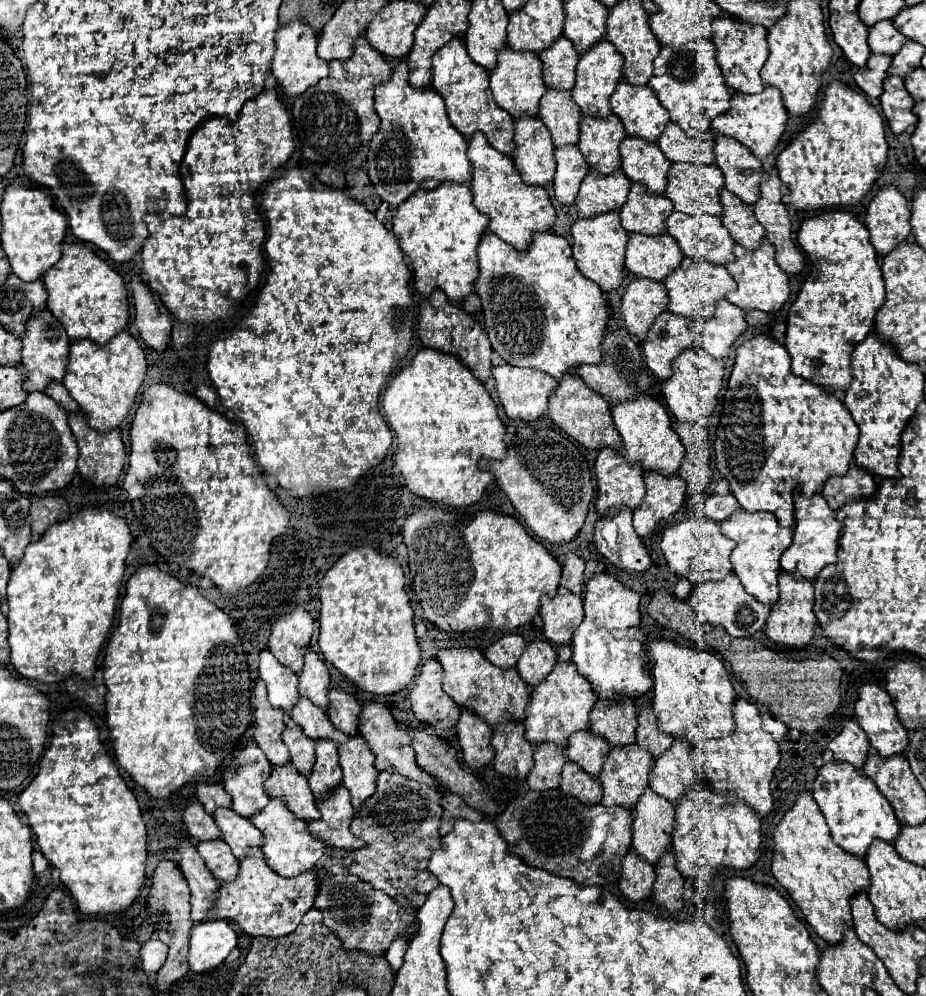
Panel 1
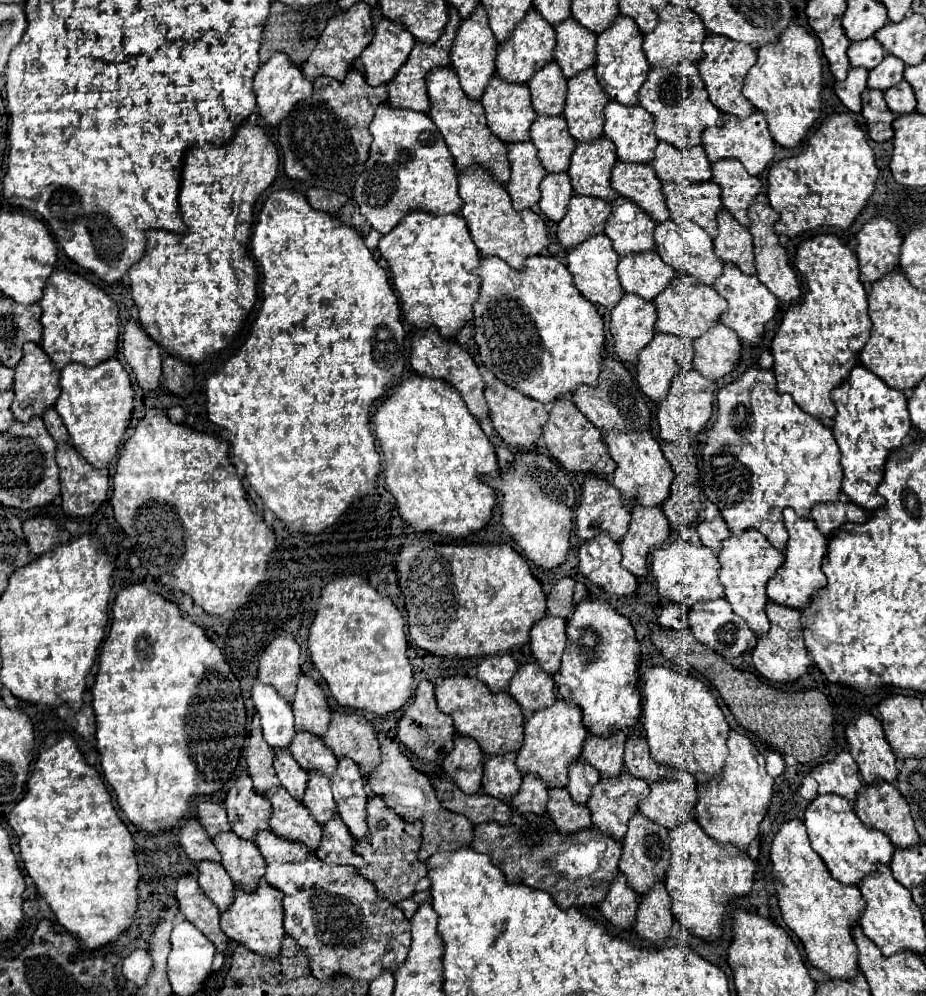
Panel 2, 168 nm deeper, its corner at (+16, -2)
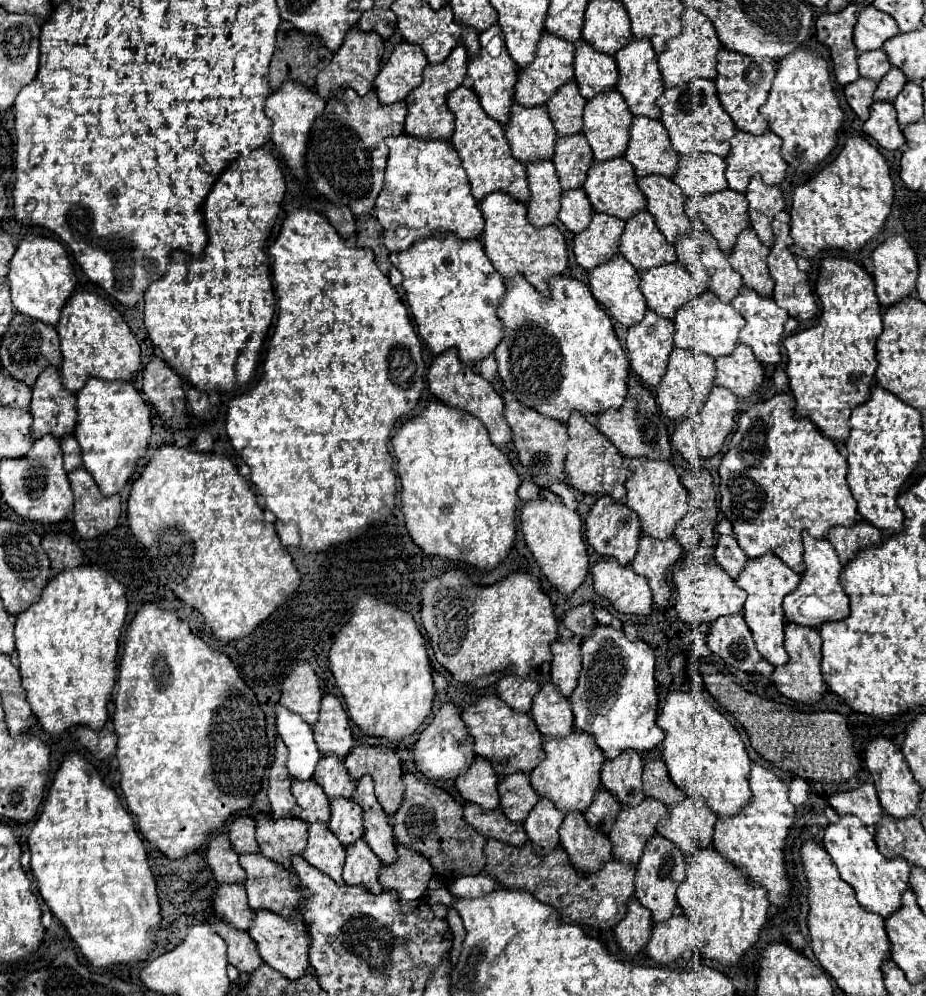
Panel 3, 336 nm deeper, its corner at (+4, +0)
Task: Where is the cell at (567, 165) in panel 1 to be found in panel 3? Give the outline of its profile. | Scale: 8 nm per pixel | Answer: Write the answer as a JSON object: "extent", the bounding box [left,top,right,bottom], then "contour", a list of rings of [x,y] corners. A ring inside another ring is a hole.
{"extent":[558,189,592,233],"contour":[[[568,189],[562,191],[562,207],[558,213],[558,219],[570,229],[572,233],[580,233],[588,223],[592,215],[592,205],[582,189]]]}

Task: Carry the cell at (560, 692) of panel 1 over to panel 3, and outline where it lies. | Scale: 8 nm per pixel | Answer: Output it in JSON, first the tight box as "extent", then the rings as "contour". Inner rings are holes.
{"extent":[530,729,604,811],"contour":[[[574,729],[566,737],[544,737],[542,749],[546,757],[530,773],[532,787],[562,811],[584,811],[600,785],[600,765],[604,763],[604,753],[596,747],[594,737]]]}

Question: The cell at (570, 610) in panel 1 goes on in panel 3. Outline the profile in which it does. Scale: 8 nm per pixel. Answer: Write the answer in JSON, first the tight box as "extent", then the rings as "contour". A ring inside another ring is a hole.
{"extent":[550,639,580,697],"contour":[[[556,639],[552,645],[552,663],[550,675],[552,683],[570,697],[572,689],[576,687],[576,679],[580,673],[580,647],[572,639]]]}

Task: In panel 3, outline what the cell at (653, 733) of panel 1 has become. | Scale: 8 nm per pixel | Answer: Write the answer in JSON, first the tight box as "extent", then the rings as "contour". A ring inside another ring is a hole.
{"extent":[642,759,684,807],"contour":[[[648,759],[644,763],[642,781],[644,781],[644,793],[664,801],[668,807],[682,801],[684,797],[684,791],[672,783],[662,759]]]}

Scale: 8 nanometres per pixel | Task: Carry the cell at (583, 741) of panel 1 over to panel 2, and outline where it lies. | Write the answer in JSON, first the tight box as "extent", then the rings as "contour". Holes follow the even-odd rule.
{"extent":[568,759,600,805],"contour":[[[578,759],[578,763],[570,765],[570,783],[568,783],[568,793],[572,795],[572,799],[580,805],[586,805],[590,795],[592,795],[592,787],[600,781],[600,775],[596,769],[592,769],[592,765],[584,763],[582,759]]]}

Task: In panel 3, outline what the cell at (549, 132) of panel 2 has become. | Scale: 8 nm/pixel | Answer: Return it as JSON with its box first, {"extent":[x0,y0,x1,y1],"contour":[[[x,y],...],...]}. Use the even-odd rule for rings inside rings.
{"extent":[552,133,592,189],"contour":[[[584,133],[558,135],[552,163],[556,167],[556,175],[560,179],[562,189],[582,187],[586,181],[586,171],[592,165],[592,161],[592,149]]]}

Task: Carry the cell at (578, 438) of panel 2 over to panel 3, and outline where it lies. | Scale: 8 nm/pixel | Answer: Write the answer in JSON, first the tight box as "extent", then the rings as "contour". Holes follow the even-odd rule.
{"extent":[564,411,630,501],"contour":[[[574,411],[566,423],[568,427],[568,443],[566,443],[566,463],[564,463],[564,471],[568,475],[568,481],[574,489],[582,491],[582,493],[594,493],[596,497],[602,495],[610,495],[616,501],[624,499],[624,483],[630,477],[630,471],[624,463],[624,457],[620,455],[620,451],[608,441],[608,437],[604,433],[600,433],[596,429],[596,425],[592,425],[590,421],[586,421],[586,417],[580,411]]]}

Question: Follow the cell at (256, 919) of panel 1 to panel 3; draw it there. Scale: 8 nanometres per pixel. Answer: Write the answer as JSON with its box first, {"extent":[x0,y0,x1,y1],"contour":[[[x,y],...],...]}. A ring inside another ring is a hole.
{"extent":[248,909,310,979],"contour":[[[256,909],[252,927],[248,929],[250,937],[258,945],[258,953],[272,969],[284,973],[284,977],[298,979],[304,975],[308,967],[308,947],[310,941],[306,937],[306,927],[302,923],[302,917],[284,917],[280,913],[272,913],[268,909]]]}

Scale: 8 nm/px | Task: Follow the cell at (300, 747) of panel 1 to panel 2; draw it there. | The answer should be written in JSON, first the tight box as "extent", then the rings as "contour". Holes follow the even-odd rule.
{"extent":[274,749,308,803],"contour":[[[288,749],[278,751],[274,757],[274,769],[278,779],[282,781],[282,787],[296,799],[302,803],[306,785],[308,785],[308,773],[304,773],[304,769],[294,761],[294,757],[290,755]]]}

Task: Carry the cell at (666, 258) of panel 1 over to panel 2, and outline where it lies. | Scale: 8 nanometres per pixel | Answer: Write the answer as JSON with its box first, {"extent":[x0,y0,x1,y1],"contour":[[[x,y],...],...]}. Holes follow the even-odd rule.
{"extent":[618,251,676,301],"contour":[[[656,251],[626,255],[618,263],[618,277],[626,293],[634,293],[646,301],[654,301],[654,297],[668,287],[676,272],[668,267]]]}

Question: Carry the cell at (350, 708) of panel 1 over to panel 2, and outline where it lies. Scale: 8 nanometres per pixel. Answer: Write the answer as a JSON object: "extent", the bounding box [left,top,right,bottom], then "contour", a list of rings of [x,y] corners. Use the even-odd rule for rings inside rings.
{"extent":[322,713,380,775],"contour":[[[332,713],[330,727],[322,741],[338,759],[350,757],[358,763],[364,775],[374,773],[380,763],[378,731],[362,715],[356,713]]]}

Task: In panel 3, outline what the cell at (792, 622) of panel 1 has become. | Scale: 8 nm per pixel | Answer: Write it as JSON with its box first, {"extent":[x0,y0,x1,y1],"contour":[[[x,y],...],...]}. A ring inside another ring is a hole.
{"extent":[772,623,826,703],"contour":[[[786,623],[786,641],[784,641],[786,653],[788,653],[788,663],[774,667],[772,671],[772,683],[776,685],[776,689],[792,699],[792,701],[800,701],[800,703],[816,703],[822,699],[822,693],[826,689],[822,673],[820,673],[820,635],[818,629],[812,629],[808,625],[794,625],[794,623]]]}

